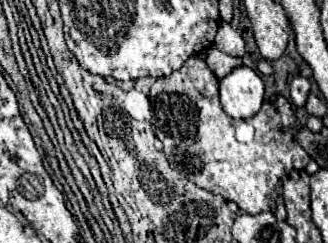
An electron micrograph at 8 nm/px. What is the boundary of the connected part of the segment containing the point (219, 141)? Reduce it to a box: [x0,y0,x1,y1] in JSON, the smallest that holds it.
[148,53,310,215]

